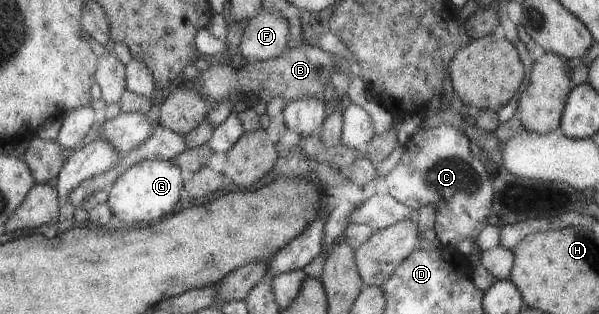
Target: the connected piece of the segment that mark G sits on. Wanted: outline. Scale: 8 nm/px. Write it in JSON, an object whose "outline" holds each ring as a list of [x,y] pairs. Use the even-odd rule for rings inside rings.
{"outline":[[[145,160],[136,163],[133,167],[126,169],[118,177],[108,190],[106,202],[92,207],[88,211],[90,223],[104,227],[110,219],[112,213],[122,221],[122,223],[150,223],[158,221],[164,215],[172,213],[176,203],[184,198],[184,179],[181,170],[172,160]]]}

